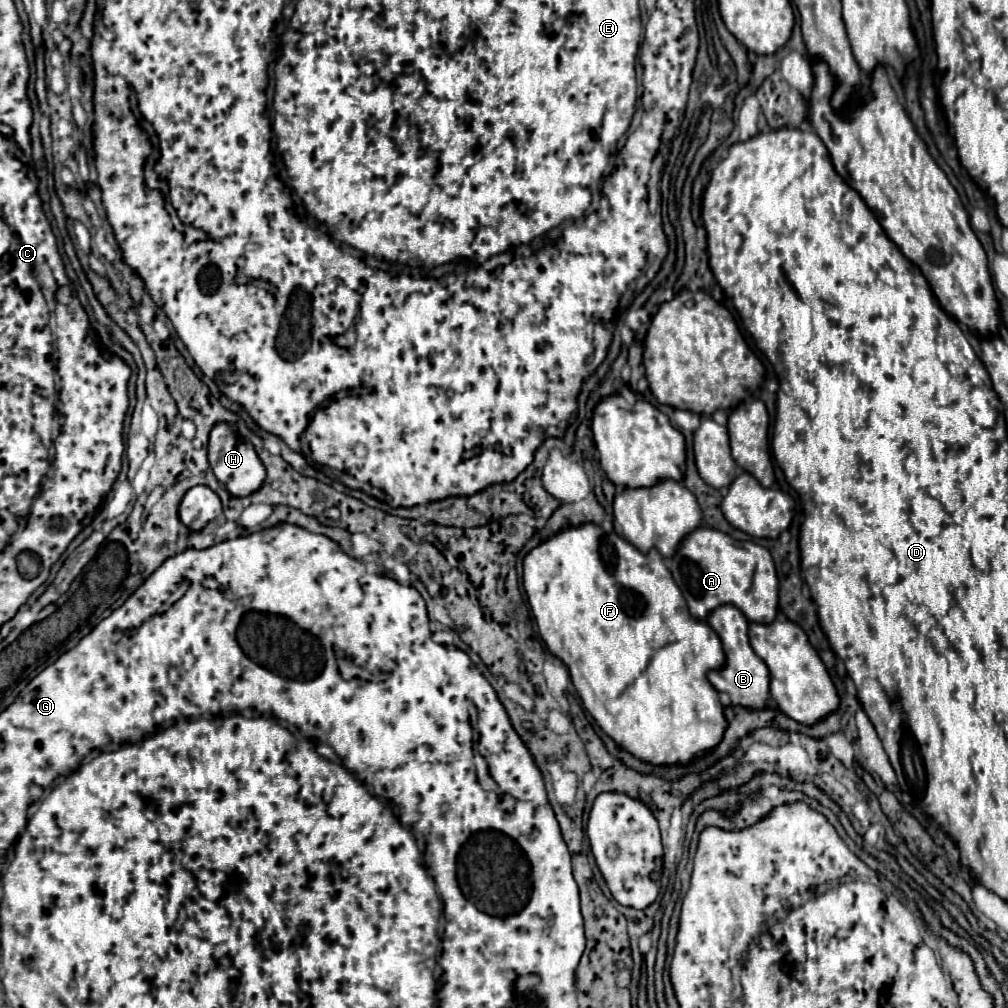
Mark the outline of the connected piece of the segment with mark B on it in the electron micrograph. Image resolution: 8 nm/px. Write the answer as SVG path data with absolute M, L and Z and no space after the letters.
M723 605L717 607L707 621L715 633L719 635L721 643L723 643L723 651L727 655L727 663L723 669L711 671L709 673L709 681L713 683L713 687L721 693L727 693L731 697L733 705L741 705L741 707L751 707L751 709L763 709L769 703L769 669L767 665L755 655L755 651L749 645L749 621L745 619L745 615L733 607L733 605Z

